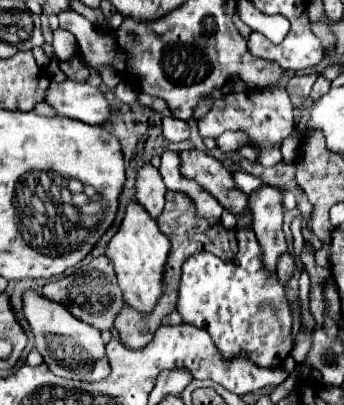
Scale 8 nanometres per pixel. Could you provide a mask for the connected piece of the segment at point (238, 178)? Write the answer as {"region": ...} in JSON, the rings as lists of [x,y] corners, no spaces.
{"region":[[[235,172],[235,174],[233,174],[233,182],[235,182],[235,186],[237,186],[241,192],[245,192],[245,194],[249,194],[249,190],[257,190],[257,188],[263,184],[261,178],[251,176],[251,174],[245,174],[245,172]]]}

